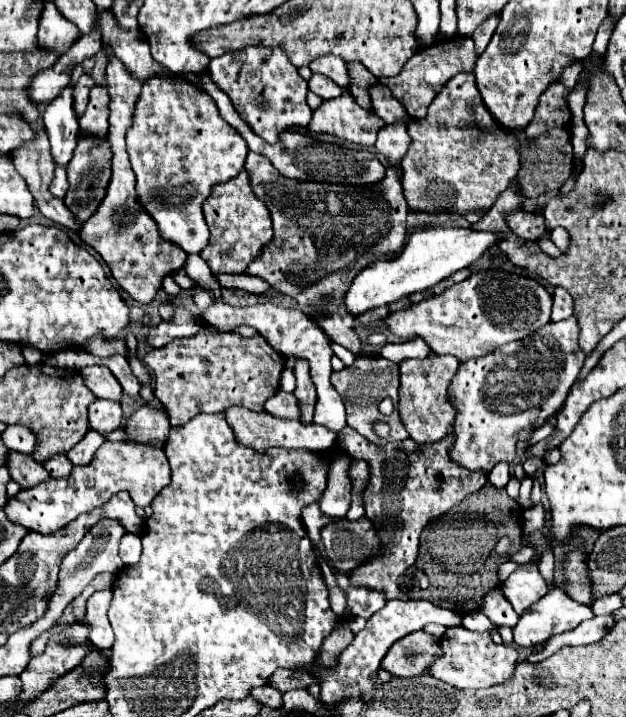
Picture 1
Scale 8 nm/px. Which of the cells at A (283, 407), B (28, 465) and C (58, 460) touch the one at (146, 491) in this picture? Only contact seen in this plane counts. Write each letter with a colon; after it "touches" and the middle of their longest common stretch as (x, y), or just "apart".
A: apart
B: touches (36, 483)
C: touches (63, 477)

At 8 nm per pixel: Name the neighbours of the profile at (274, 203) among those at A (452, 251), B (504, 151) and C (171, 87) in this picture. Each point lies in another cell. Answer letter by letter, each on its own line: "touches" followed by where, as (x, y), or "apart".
A: touches (363, 269)
B: touches (404, 197)
C: touches (245, 160)

